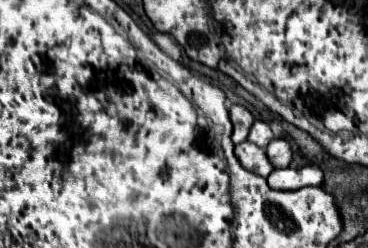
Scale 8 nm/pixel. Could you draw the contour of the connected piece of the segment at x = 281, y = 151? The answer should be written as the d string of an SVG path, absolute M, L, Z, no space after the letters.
M274 139L266 147L266 153L268 153L268 159L272 161L272 165L278 169L288 167L292 161L292 149L290 149L290 143L286 139Z

